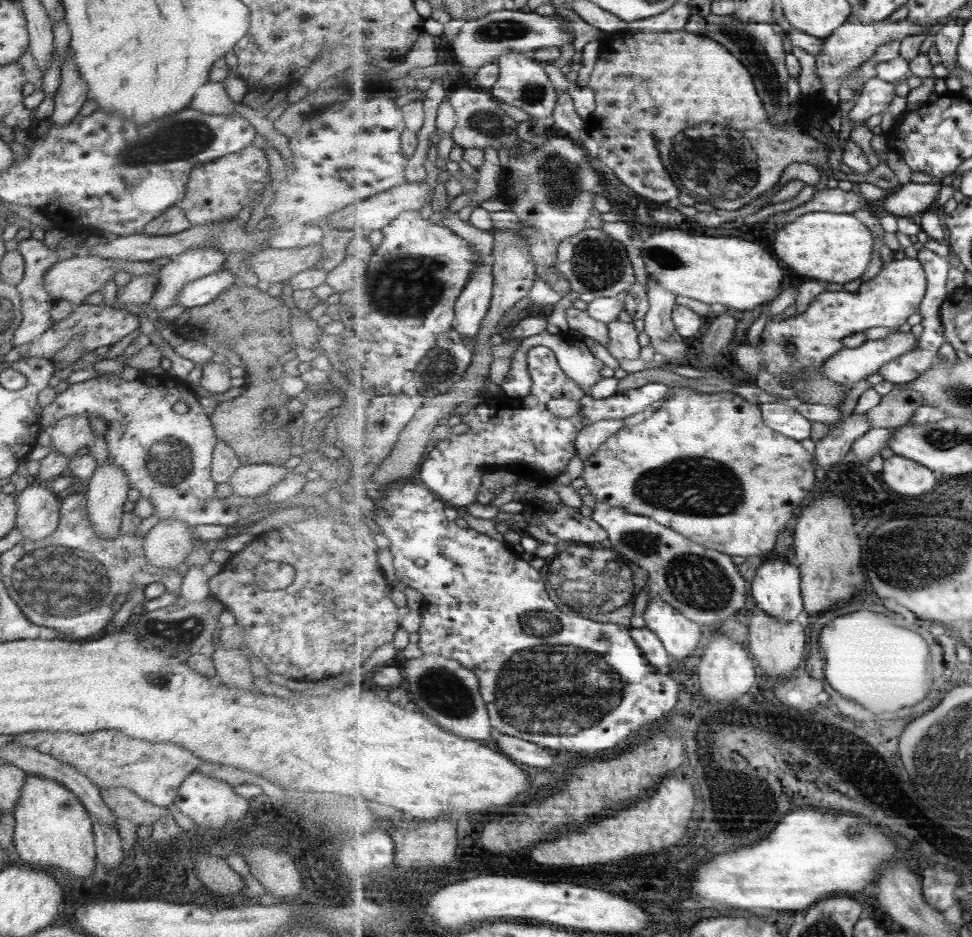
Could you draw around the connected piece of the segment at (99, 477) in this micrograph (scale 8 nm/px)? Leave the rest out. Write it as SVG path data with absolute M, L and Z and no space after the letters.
M107 460L98 465L87 487L87 511L101 539L119 535L124 502L131 486L123 468Z

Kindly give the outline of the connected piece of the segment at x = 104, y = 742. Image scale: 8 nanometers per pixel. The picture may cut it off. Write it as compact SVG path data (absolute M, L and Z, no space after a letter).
M116 729L99 730L87 732L80 735L76 732L25 732L24 735L13 736L12 744L18 744L22 748L32 748L49 756L54 756L54 759L60 760L68 766L76 768L78 772L86 775L100 790L110 787L124 787L134 791L142 800L147 800L156 806L167 807L173 804L176 798L180 785L184 779L192 774L197 767L202 764L202 760L194 757L192 752L174 745L172 743L150 743L142 740L132 739L123 731Z

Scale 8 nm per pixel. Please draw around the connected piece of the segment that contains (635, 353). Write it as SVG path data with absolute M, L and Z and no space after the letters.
M616 319L609 324L610 334L610 352L618 358L627 358L636 360L642 354L640 346L640 332L638 326L632 322L624 322Z

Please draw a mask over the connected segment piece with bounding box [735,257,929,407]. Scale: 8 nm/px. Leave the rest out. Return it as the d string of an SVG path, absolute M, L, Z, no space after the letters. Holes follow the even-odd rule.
M918 258L896 260L885 264L884 270L876 278L864 282L858 291L826 291L806 312L776 323L768 322L760 336L759 349L750 343L742 344L735 355L738 356L736 360L752 376L758 376L758 372L764 370L762 364L765 364L784 387L797 392L794 397L836 407L836 403L843 402L845 391L850 388L830 380L823 374L823 368L830 358L843 350L842 340L874 326L887 326L898 332L910 316L921 312L928 291L929 276ZM790 346L795 346L794 353L788 352Z

